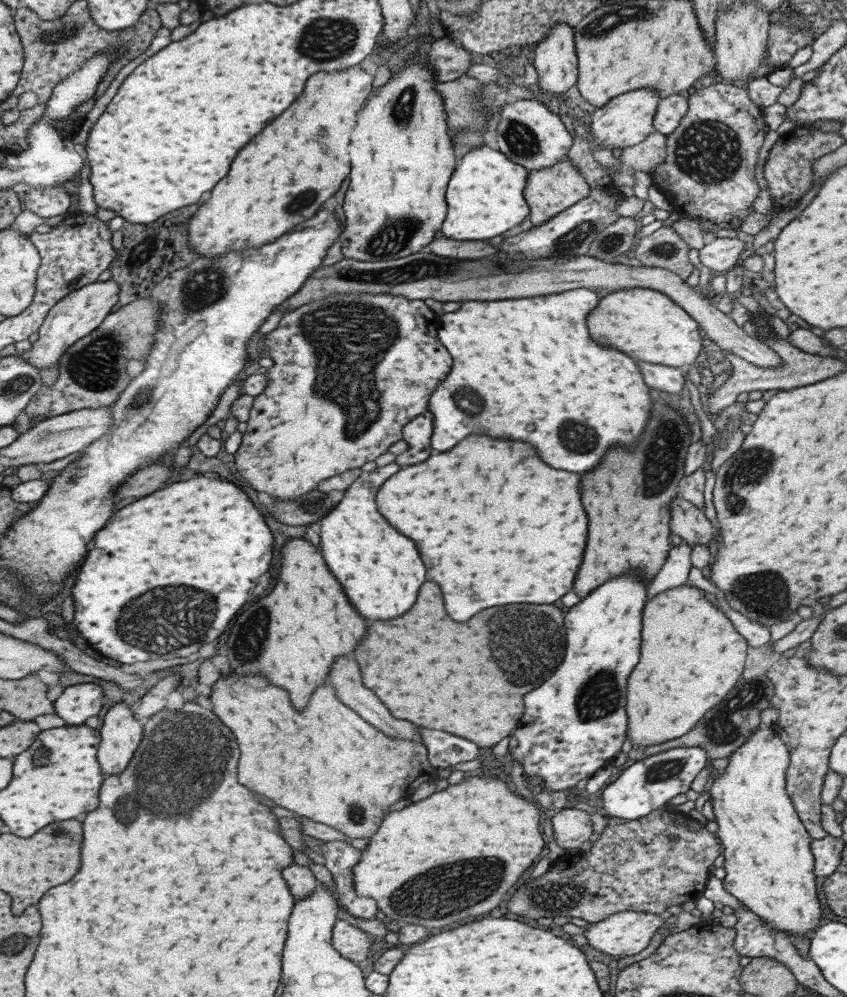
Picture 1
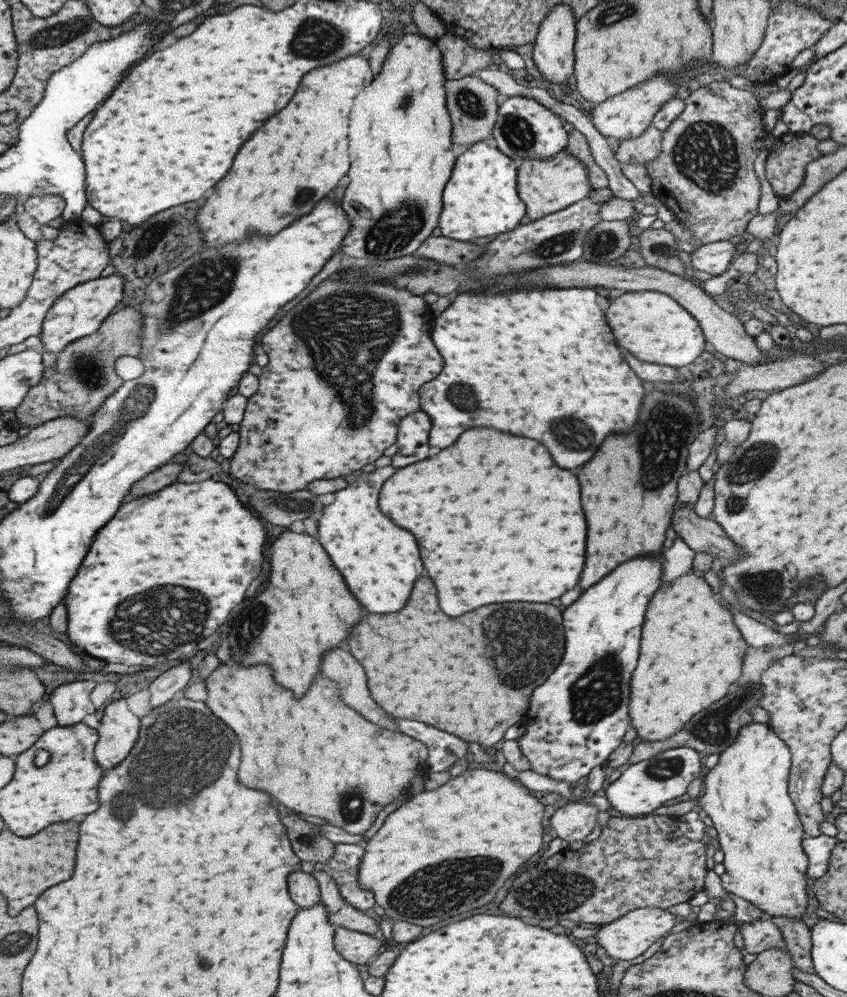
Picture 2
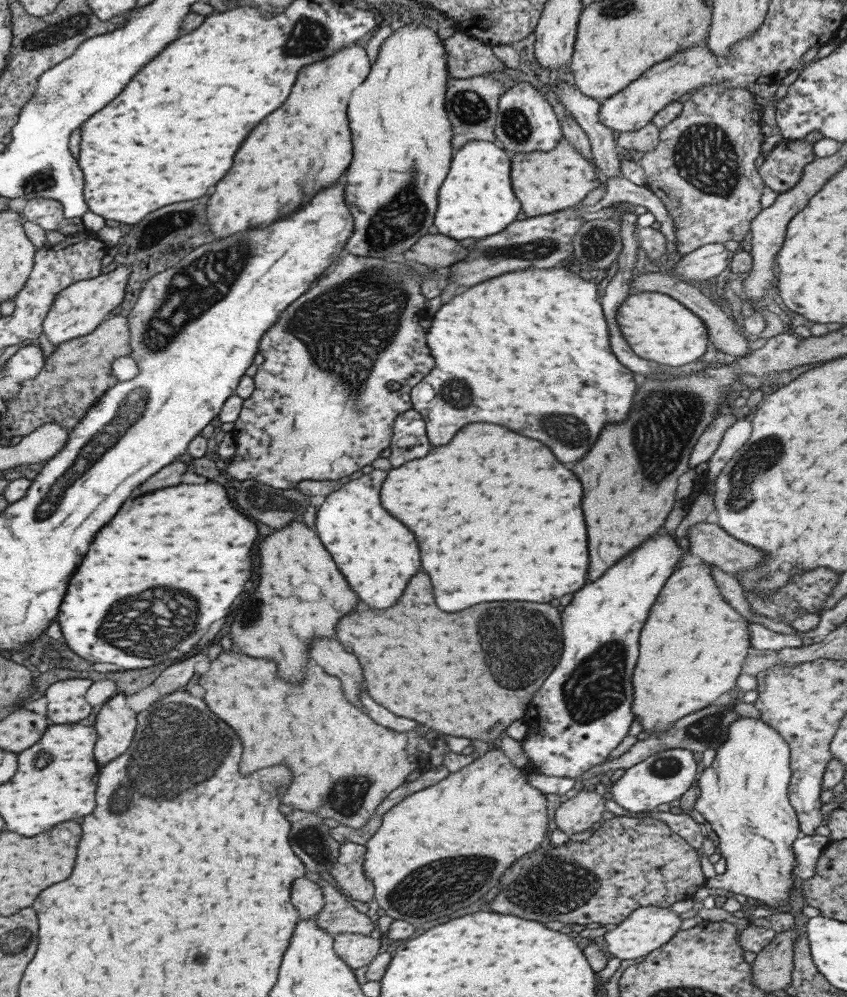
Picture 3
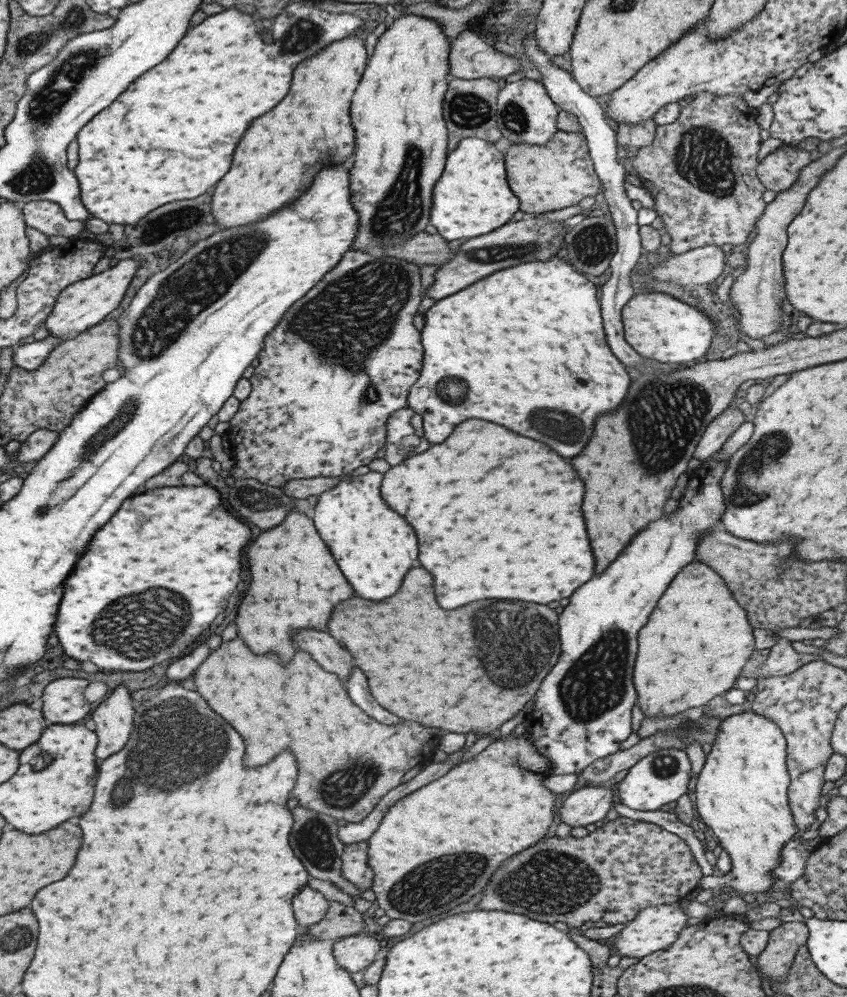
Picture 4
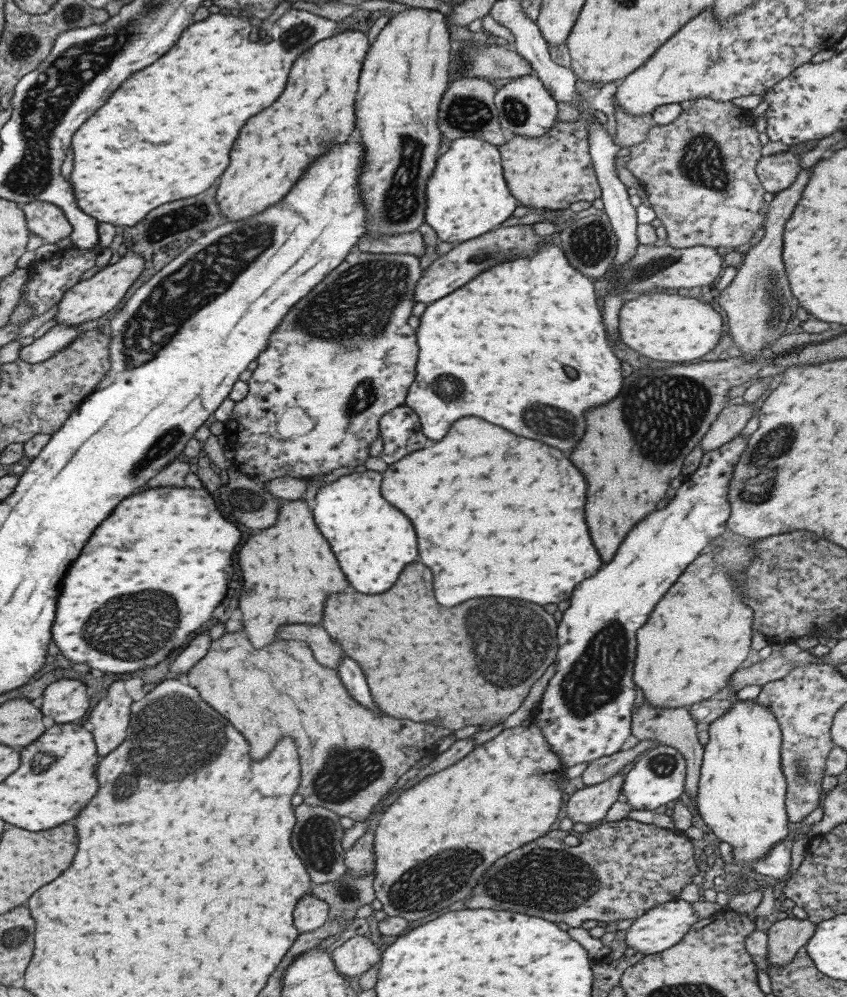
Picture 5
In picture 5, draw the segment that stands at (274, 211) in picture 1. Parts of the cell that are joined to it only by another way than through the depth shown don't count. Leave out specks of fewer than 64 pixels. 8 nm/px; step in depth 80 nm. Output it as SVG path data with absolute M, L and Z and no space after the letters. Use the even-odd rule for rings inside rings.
M347 29L312 44L305 52L301 52L301 56L297 56L297 60L293 60L281 96L269 108L265 108L265 112L251 116L245 122L245 126L241 126L241 132L237 134L237 140L229 150L231 162L221 174L221 184L217 186L215 194L215 202L219 202L219 214L223 214L227 220L233 222L245 216L253 216L261 212L265 206L279 202L295 184L295 180L301 176L301 172L307 168L305 164L309 160L317 158L319 154L325 154L329 146L345 142L349 134L351 137L356 135L353 132L356 120L354 98L368 46L365 33Z

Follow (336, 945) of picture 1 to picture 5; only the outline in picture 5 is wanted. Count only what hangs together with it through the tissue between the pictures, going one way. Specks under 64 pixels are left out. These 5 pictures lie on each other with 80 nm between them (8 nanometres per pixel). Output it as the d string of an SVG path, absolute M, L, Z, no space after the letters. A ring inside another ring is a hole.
M355 935L330 953L336 971L345 978L356 977L380 962L377 945L365 935Z

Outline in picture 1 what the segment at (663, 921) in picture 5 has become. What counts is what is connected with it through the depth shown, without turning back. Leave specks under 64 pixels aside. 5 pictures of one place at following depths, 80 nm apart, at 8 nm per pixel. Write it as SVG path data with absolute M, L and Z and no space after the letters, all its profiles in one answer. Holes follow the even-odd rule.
M614 912L606 916L605 920L589 923L589 926L585 927L583 935L587 938L587 945L596 948L606 957L618 959L623 956L631 956L641 952L651 942L653 935L665 927L663 924L665 916L666 913L658 915L652 912Z

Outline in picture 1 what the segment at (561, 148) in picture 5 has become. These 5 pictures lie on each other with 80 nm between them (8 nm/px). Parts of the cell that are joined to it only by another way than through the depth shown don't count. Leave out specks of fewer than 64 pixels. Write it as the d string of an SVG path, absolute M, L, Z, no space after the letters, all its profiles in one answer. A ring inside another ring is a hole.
M561 158L555 164L536 171L528 170L522 195L529 209L528 217L531 225L545 224L551 217L557 216L559 212L565 211L578 200L584 199L589 191L590 186L580 175L578 168L567 158Z

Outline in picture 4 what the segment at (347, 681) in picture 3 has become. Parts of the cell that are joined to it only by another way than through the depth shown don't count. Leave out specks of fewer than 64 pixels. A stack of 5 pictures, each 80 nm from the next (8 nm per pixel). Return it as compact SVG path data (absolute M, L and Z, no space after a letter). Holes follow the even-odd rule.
M297 630L291 636L293 644L297 648L305 648L305 652L311 654L311 658L325 670L337 674L341 680L349 676L349 670L353 666L349 652L345 652L327 632L317 632L317 630Z

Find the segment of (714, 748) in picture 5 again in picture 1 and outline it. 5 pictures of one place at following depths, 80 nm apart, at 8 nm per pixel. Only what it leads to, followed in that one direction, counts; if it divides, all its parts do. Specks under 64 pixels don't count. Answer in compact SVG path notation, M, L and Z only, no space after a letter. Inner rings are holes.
M760 726L757 730L753 730L745 742L729 754L729 763L725 769L719 772L712 772L711 779L708 782L707 788L703 797L711 798L711 812L714 816L714 821L717 823L717 832L715 836L719 840L723 848L723 870L725 875L722 879L722 887L733 895L740 903L743 903L747 909L753 913L759 922L763 921L766 927L774 931L781 931L789 940L791 937L805 937L807 940L811 938L813 931L821 926L821 907L819 907L819 900L817 899L817 892L815 891L815 875L813 872L813 855L809 850L810 837L807 835L802 822L798 819L793 804L789 800L785 790L785 771L787 771L789 756L787 747L778 735L772 732L772 728Z

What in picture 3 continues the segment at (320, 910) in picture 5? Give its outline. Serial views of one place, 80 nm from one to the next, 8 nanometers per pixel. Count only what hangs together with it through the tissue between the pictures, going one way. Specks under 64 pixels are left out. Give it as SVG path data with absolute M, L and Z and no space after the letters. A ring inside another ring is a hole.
M304 876L296 878L291 885L291 904L297 911L298 920L308 920L316 916L324 905L318 884Z

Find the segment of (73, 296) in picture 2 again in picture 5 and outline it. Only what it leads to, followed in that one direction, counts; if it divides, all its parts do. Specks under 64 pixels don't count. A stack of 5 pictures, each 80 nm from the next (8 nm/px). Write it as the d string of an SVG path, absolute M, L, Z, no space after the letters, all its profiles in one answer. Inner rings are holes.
M129 251L121 255L114 264L107 264L99 269L94 276L75 283L68 291L64 292L60 302L57 303L58 307L54 314L54 318L57 320L55 325L75 327L76 324L97 320L99 316L103 316L105 312L109 312L111 308L115 308L121 302L123 294L127 292L127 288L135 282L143 269L143 258Z

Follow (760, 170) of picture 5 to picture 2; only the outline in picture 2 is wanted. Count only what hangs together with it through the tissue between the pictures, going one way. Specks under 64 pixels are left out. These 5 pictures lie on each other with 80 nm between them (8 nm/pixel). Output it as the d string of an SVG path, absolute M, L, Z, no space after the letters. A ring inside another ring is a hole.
M787 132L775 138L764 166L764 174L775 195L789 196L801 184L805 165L821 156L815 149L819 141L808 133Z

